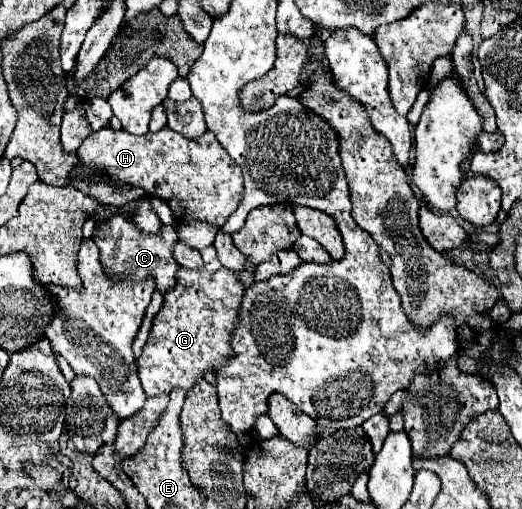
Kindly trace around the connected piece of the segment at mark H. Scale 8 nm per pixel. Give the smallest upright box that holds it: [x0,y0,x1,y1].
[77,127,243,227]

